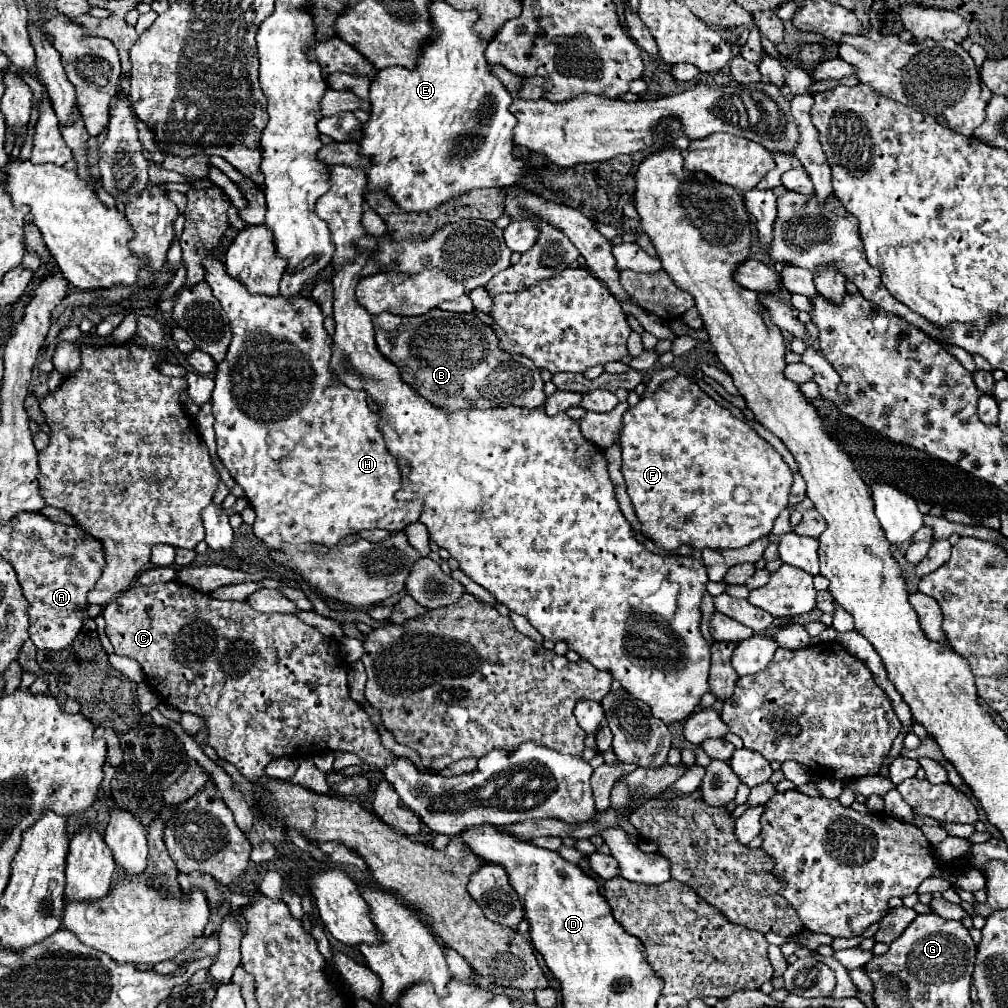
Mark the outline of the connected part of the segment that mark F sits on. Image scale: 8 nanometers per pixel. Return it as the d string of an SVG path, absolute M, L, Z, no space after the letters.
M677 376L675 380L665 382L655 394L641 398L633 408L629 408L623 416L623 432L619 436L619 446L623 450L623 478L627 482L627 492L629 498L633 502L635 514L639 516L641 524L643 524L643 532L653 538L661 548L665 550L675 550L681 544L689 544L693 548L743 548L759 538L763 538L765 534L771 532L775 518L779 516L781 510L787 508L789 504L789 492L791 492L791 484L793 484L793 474L791 468L787 466L787 462L783 460L783 456L765 440L761 438L751 426L747 426L743 420L735 418L727 408L723 408L719 402L715 402L709 394L705 394L697 382L693 382L687 376Z

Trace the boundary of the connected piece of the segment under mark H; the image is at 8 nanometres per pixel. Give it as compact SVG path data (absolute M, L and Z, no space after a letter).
M209 256L205 260L205 282L211 286L215 298L221 302L229 322L231 322L231 332L233 340L227 350L227 358L219 362L217 376L215 376L215 390L213 390L213 416L215 416L215 434L217 434L217 456L223 462L223 466L231 472L235 482L245 490L245 498L253 506L257 518L253 524L255 536L259 536L267 546L271 548L281 548L283 542L289 544L305 544L305 542L315 542L315 544L325 544L325 546L335 546L341 538L349 534L359 534L361 530L375 530L375 528L385 528L391 532L403 530L407 524L419 520L419 504L415 502L401 502L395 498L395 492L401 488L401 468L399 460L387 450L383 436L379 432L379 416L369 408L367 404L367 394L365 390L353 390L339 382L331 370L329 370L329 358L333 354L333 340L327 334L323 326L323 314L321 308L307 296L297 296L293 302L285 302L285 298L275 296L269 298L265 294L249 294L241 282L235 278L229 278L225 272L225 266L215 260L215 256Z

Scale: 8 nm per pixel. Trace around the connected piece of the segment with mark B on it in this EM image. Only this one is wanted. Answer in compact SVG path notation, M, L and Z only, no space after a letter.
M433 308L421 316L395 316L383 312L373 316L375 338L381 354L397 362L401 378L435 406L447 410L521 406L537 408L547 396L539 368L521 354L501 350L493 328L473 312L447 312Z

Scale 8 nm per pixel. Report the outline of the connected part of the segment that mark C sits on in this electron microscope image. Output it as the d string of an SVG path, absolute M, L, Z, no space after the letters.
M169 582L169 584L151 584L151 586L133 586L123 596L119 594L109 602L103 610L103 618L107 622L105 632L111 640L115 652L125 658L133 658L141 664L145 678L149 686L159 694L161 700L165 700L169 706L177 708L179 712L195 712L205 718L209 728L209 746L217 750L217 754L237 766L245 778L251 782L259 782L265 776L265 766L281 756L303 756L303 754L315 754L321 750L343 750L357 754L365 764L375 766L377 770L383 770L389 762L395 762L397 756L391 750L385 750L381 744L381 736L377 728L371 724L369 716L361 710L361 706L349 696L349 684L347 684L347 662L341 658L341 644L335 638L325 638L321 632L317 632L313 626L301 622L295 614L259 614L255 612L247 602L223 602L217 598L211 598L211 594L203 594L187 584L181 582Z

